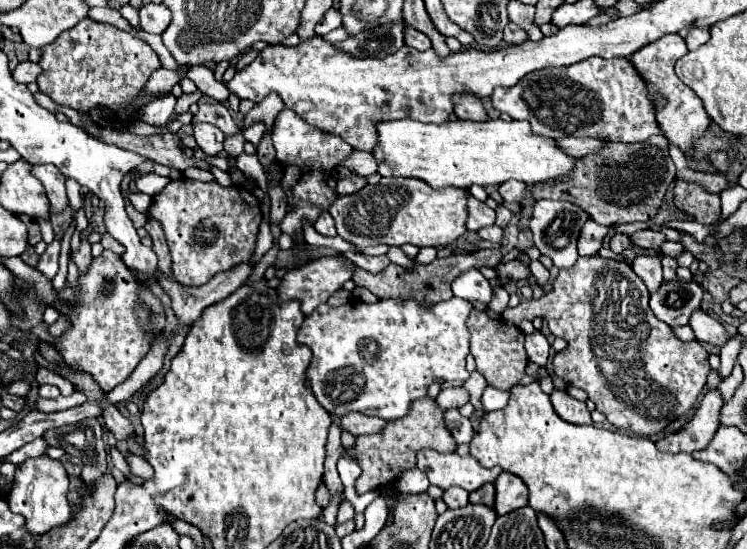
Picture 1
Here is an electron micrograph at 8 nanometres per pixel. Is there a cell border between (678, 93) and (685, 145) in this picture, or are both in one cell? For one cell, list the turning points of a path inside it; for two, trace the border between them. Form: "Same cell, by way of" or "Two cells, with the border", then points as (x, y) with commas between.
Same cell, by way of (672, 116)

